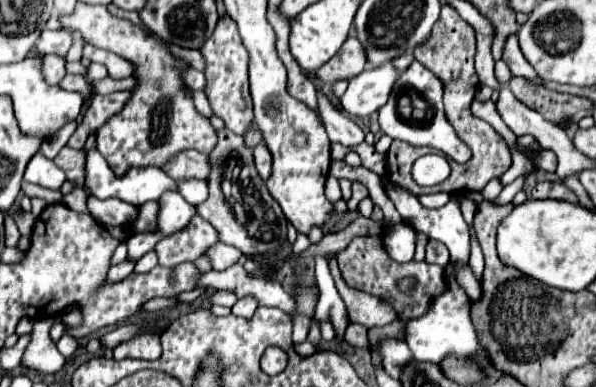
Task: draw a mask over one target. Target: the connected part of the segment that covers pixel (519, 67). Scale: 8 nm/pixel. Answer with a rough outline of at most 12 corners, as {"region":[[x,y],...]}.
{"region":[[515,35],[507,39],[502,59],[513,76],[543,87],[543,79],[523,57]]}

